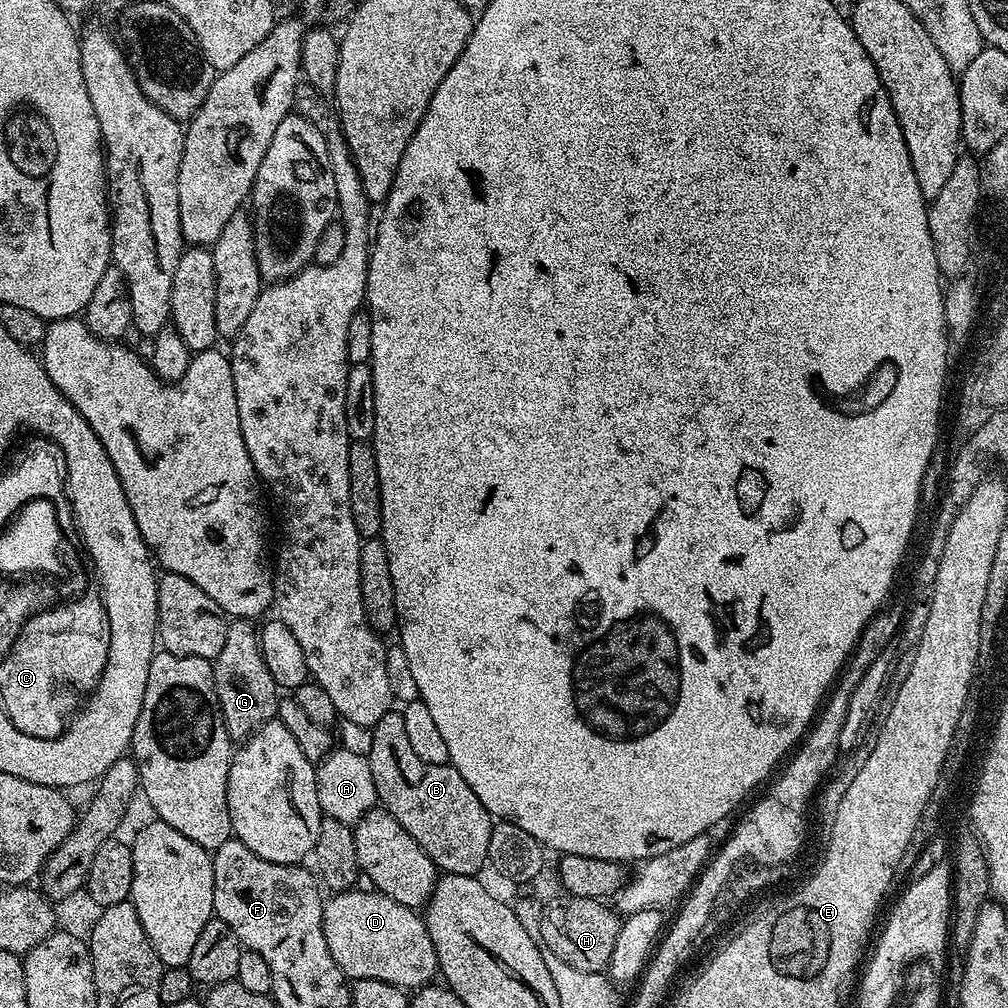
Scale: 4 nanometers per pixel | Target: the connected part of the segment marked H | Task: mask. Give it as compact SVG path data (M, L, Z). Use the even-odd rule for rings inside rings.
M567 894L561 897L561 900L548 900L544 904L541 934L546 946L576 970L603 973L610 962L610 954L614 954L614 942L618 942L621 917L603 899Z

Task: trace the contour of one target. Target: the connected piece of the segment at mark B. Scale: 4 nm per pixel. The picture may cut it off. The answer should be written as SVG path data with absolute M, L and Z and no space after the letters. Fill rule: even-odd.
M390 710L370 730L372 745L366 751L370 774L374 774L376 799L426 850L441 873L450 876L476 876L488 864L487 851L494 818L478 802L478 794L466 786L466 778L447 762L431 764L416 753L408 724Z

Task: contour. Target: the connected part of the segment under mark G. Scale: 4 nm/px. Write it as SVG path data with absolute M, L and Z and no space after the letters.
M244 618L233 619L228 626L226 646L222 646L222 650L212 661L214 686L222 718L226 722L228 736L234 742L247 740L278 712L278 686L262 658L257 625L252 624L255 623Z

